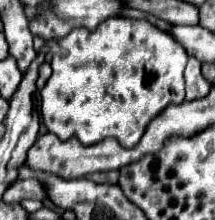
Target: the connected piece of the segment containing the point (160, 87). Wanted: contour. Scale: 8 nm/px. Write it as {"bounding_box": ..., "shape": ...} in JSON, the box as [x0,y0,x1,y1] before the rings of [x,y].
{"bounding_box":[40,17,188,147],"shape":[[[110,17],[102,21],[94,31],[72,29],[58,41],[58,51],[52,57],[52,75],[40,91],[42,123],[60,141],[76,137],[82,145],[94,145],[106,137],[116,139],[122,147],[134,147],[144,135],[146,125],[160,115],[170,103],[184,101],[184,67],[188,55],[166,35],[152,27],[148,21],[130,21]]]}

